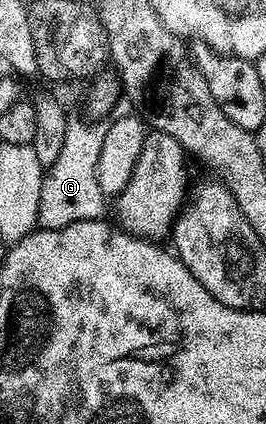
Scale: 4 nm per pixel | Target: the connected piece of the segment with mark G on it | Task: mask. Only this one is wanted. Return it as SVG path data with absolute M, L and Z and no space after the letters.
M75 117L68 120L63 149L60 150L59 157L55 158L54 163L44 168L43 185L39 189L38 228L46 231L63 229L84 219L101 219L104 216L107 196L100 191L96 166L109 123L89 122L93 123L83 123Z

